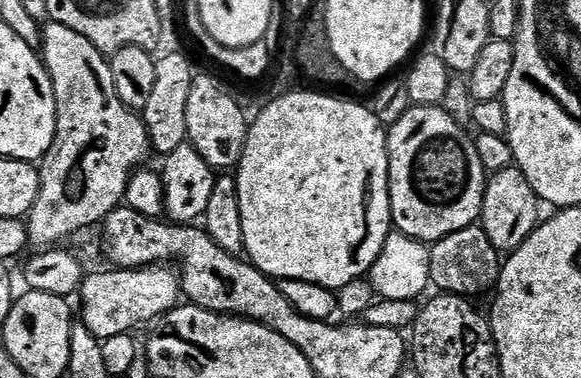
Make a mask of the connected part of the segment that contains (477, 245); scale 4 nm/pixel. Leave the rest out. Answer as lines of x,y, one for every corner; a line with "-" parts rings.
479,225
467,227
437,240
429,248
429,255
429,282
434,287
437,286
436,289
443,294
472,297
472,294
480,290
490,291
499,282
501,254

